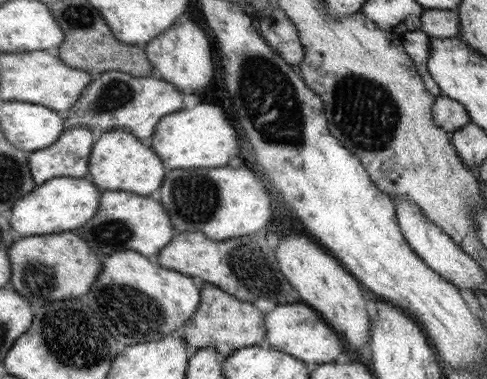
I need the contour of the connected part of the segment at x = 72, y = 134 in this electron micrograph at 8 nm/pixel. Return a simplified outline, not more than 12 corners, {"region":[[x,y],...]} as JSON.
{"region":[[64,130],[30,153],[36,184],[88,178],[97,131]]}

